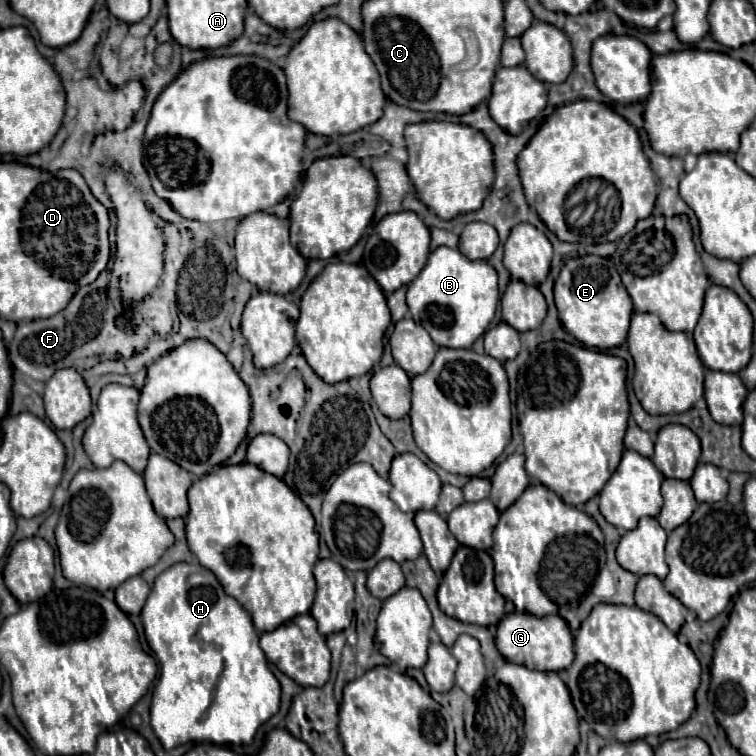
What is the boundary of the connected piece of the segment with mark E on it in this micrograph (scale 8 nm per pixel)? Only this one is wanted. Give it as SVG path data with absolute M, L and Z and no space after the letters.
M586 255L566 261L554 285L554 297L562 327L586 347L610 349L626 341L634 309L632 299L628 297L628 291L624 289L620 275L610 259Z

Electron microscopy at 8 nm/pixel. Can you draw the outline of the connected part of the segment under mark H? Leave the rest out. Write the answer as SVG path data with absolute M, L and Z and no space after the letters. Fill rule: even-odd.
M176 563L168 567L152 585L142 609L142 621L148 645L156 657L168 657L168 653L172 653L172 645L204 641L200 661L206 661L206 657L220 657L220 661L224 661L224 673L220 673L220 681L216 681L216 689L220 689L220 693L212 693L212 709L208 709L200 721L156 717L156 705L152 705L150 723L164 749L172 749L186 741L212 741L218 745L252 743L256 729L280 707L280 683L272 675L258 645L258 633L248 611L244 611L234 597L224 593L216 575L200 563ZM164 637L168 637L172 645L164 645Z

